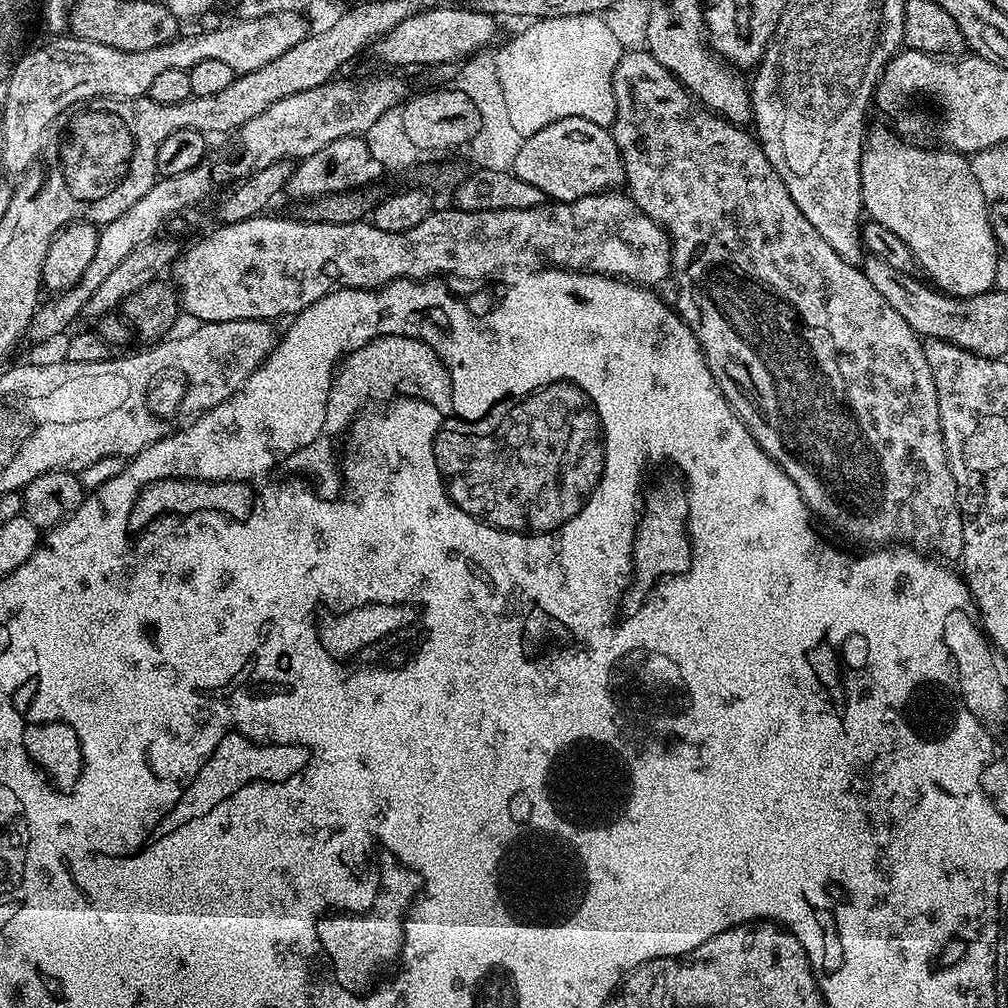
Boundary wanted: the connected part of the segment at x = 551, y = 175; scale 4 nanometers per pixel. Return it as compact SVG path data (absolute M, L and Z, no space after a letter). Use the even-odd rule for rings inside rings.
M566 117L524 138L511 172L538 186L545 198L565 204L590 194L616 190L625 183L624 163L611 131L582 117Z

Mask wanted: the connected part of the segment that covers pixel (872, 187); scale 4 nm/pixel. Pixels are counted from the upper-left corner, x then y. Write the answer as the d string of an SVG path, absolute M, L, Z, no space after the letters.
M885 126L867 133L860 169L864 212L872 215L869 217L875 223L886 226L886 230L894 230L910 246L917 265L932 275L931 283L939 291L966 297L993 291L1000 260L996 257L998 245L988 217L990 203L983 196L969 161L961 153L905 142L891 127Z

